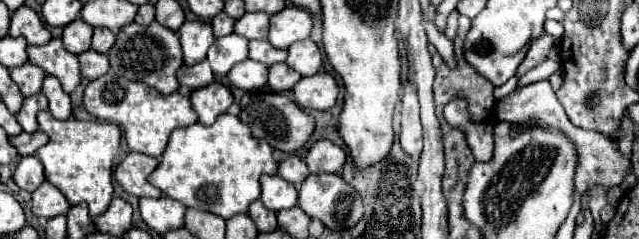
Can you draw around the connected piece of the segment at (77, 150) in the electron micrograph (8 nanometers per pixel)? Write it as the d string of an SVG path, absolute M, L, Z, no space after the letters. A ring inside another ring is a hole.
M41 111L37 115L37 121L39 129L49 135L49 143L37 151L37 157L45 167L47 181L61 189L61 193L67 197L71 205L87 203L91 217L105 213L113 195L111 167L121 143L119 127L115 123L99 121L59 121L49 111Z

